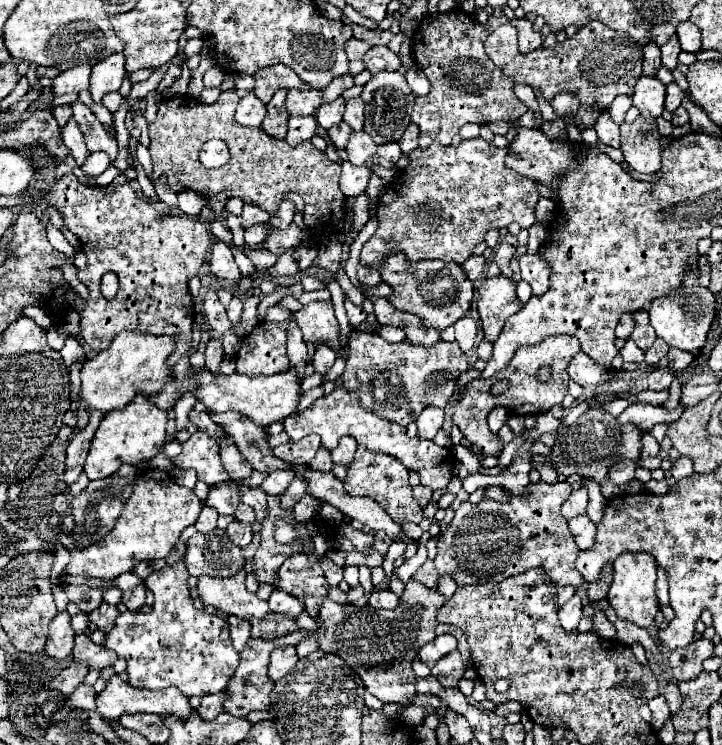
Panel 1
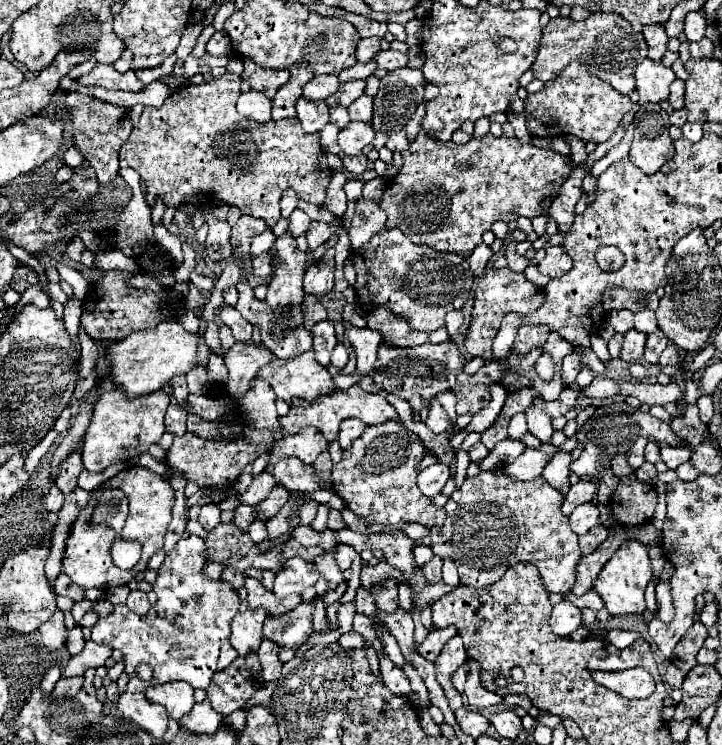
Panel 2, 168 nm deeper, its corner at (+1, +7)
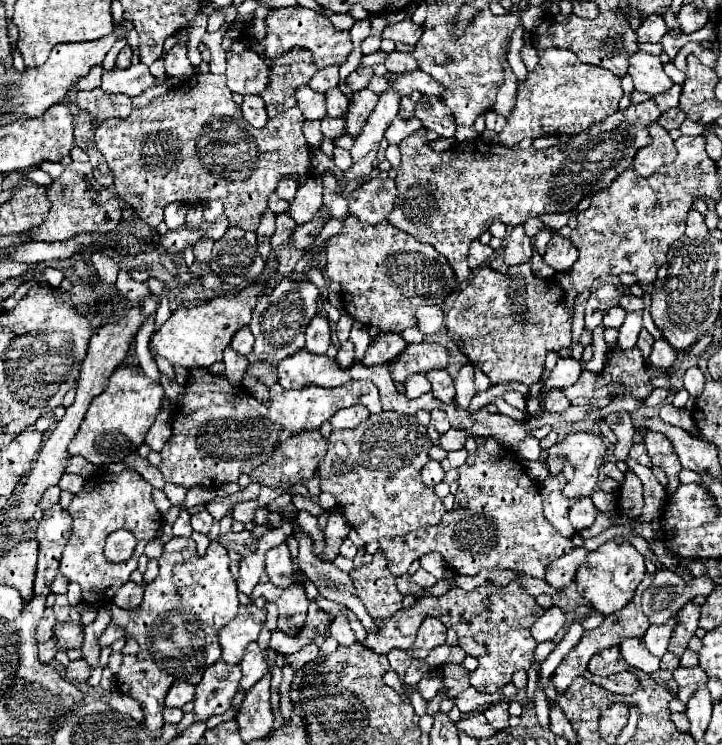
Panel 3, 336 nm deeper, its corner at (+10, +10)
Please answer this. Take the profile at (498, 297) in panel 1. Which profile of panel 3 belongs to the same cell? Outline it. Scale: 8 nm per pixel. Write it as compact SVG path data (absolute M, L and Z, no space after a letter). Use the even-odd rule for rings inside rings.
M530 264L508 268L506 274L500 274L490 266L482 266L466 284L466 288L458 292L454 306L446 316L446 326L448 338L464 356L470 358L474 366L478 366L490 378L492 384L522 382L526 386L532 386L534 382L538 382L542 374L546 352L560 350L564 346L570 346L572 342L570 312L564 306L562 290L558 290L558 284L552 278L550 280L538 278L532 272Z

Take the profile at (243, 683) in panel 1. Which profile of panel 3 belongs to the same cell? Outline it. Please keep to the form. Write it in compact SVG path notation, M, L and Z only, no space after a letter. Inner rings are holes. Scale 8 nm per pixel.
M218 660L216 664L208 666L200 684L196 684L196 722L204 722L212 714L224 714L232 704L240 678L242 672L238 664L226 664L224 660Z

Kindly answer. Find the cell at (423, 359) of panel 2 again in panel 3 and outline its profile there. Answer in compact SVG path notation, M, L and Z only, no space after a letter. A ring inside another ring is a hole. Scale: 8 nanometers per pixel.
M436 342L410 344L392 362L384 364L394 382L406 384L412 374L428 374L430 370L444 370L448 366L448 350Z

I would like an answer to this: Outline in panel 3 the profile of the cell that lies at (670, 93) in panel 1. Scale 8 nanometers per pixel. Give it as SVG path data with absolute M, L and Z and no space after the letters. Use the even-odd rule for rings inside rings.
M674 84L668 92L662 92L662 94L658 94L654 100L658 102L658 108L662 110L662 112L666 112L666 110L670 110L670 108L674 108L674 106L678 106L678 98L680 98L680 90L682 90L682 86L680 84Z

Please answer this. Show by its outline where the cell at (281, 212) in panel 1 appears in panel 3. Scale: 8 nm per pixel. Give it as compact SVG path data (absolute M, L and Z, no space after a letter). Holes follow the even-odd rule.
M282 178L282 182L278 182L276 194L278 194L282 200L292 202L296 190L298 190L298 182L294 182L294 178Z

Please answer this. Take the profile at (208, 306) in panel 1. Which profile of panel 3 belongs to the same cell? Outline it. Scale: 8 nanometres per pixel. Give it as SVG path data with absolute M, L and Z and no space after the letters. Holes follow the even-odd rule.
M242 326L242 328L240 328L234 336L232 336L230 346L232 346L236 352L244 354L244 356L252 352L252 346L254 346L254 336L252 336L252 332L248 330L248 326Z

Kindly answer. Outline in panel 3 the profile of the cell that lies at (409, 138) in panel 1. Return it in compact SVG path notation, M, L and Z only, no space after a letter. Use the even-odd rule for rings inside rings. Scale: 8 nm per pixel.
M414 92L414 94L406 96L406 98L402 98L400 100L400 112L398 112L398 116L400 118L412 118L414 116L414 106L420 100L420 96L422 96L420 92Z

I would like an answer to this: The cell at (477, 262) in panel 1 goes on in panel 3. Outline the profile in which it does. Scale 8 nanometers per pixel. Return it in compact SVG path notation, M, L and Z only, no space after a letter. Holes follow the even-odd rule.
M474 242L470 246L470 252L468 252L468 266L470 266L470 270L480 268L486 260L490 260L492 254L494 254L494 250L490 246L484 246L480 242Z

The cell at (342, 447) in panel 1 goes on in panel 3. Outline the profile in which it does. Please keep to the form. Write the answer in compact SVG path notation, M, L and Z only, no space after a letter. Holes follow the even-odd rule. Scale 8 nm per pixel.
M352 406L346 410L340 410L338 414L334 414L330 418L330 424L334 430L344 430L344 428L356 428L358 424L362 424L368 418L368 410L364 406Z

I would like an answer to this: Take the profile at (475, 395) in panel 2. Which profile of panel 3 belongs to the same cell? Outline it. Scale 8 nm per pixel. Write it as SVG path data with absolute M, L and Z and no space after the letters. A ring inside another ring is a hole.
M434 370L426 374L426 378L430 380L436 398L440 398L444 404L454 404L454 384L446 370Z

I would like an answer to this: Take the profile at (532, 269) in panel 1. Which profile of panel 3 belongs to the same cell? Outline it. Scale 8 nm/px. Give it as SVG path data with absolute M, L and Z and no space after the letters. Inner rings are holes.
M556 234L552 236L552 240L546 246L546 252L542 254L542 260L548 266L552 266L556 272L566 270L570 264L574 264L576 258L578 258L578 252L570 244L570 240L562 238L562 236L556 236Z

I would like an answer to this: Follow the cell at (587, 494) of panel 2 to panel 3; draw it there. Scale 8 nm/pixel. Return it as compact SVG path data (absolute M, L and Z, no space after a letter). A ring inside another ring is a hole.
M574 432L550 450L554 450L554 458L568 458L574 466L574 478L564 486L562 494L570 500L590 496L598 482L598 470L604 464L606 446L602 438L592 432Z

